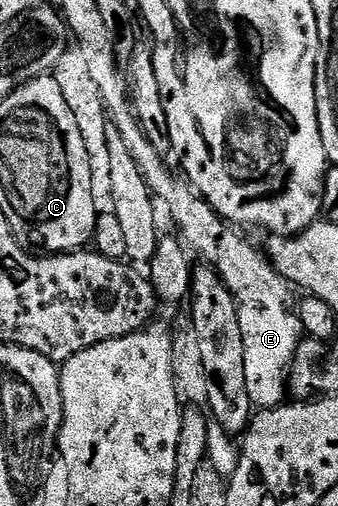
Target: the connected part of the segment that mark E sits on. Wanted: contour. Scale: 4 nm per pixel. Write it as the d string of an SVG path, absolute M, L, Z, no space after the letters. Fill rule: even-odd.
M242 304L238 307L238 319L240 320L240 332L244 336L246 343L244 344L244 380L248 380L248 396L250 397L251 403L255 407L263 410L270 410L274 406L281 406L287 401L288 398L288 371L294 360L294 353L298 351L299 342L303 341L304 331L302 323L299 321L299 315L292 312L292 314L281 314L283 311L278 308L270 308L265 312L258 312L262 314L254 314L255 307L250 304Z

